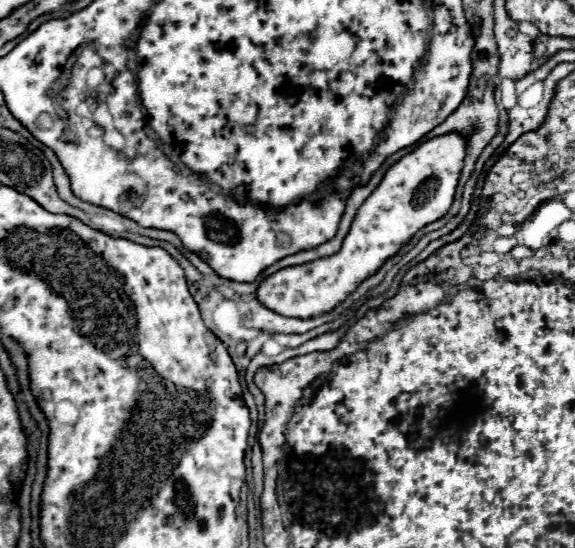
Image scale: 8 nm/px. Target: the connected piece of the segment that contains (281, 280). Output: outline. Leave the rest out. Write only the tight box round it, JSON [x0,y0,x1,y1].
[258,131,468,319]

